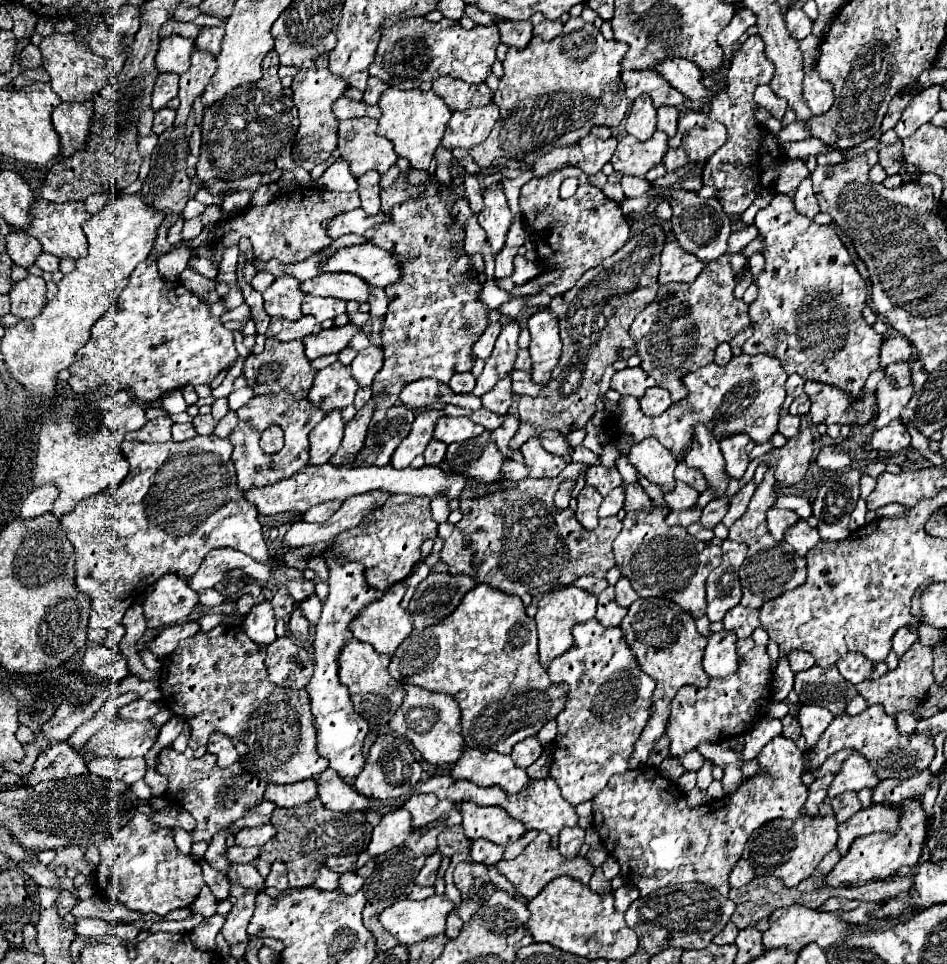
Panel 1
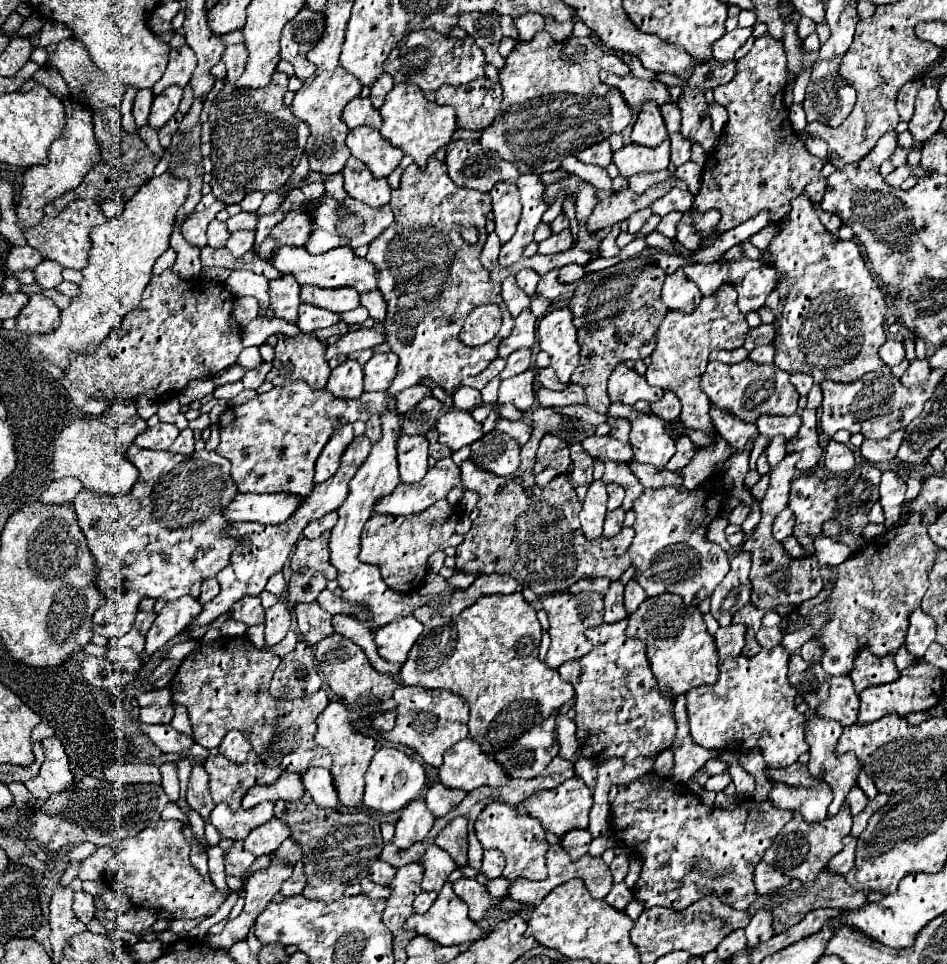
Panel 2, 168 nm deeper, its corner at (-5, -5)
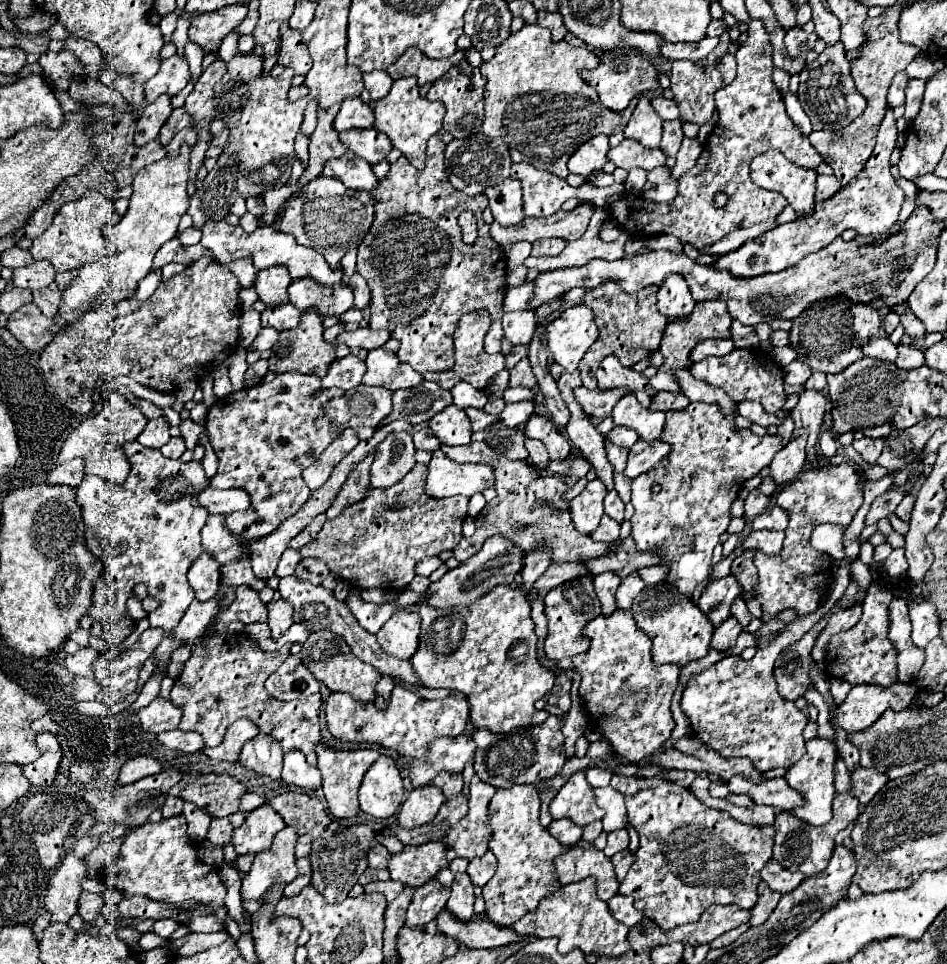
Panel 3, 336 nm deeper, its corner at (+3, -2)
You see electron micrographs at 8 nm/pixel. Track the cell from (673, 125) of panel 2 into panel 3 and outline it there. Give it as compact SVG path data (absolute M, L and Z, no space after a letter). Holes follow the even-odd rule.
M654 96L652 98L652 106L656 110L656 114L662 120L676 120L678 118L678 106L674 100L668 100L664 96Z

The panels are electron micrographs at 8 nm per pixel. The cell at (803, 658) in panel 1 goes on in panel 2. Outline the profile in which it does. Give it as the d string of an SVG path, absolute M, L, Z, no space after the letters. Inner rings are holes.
M808 641L802 649L800 649L804 661L810 661L810 663L818 663L824 649L820 649L820 641Z

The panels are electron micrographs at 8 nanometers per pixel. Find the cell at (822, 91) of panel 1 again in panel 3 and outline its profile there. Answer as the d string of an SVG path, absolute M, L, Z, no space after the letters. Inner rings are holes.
M842 42L828 46L812 64L806 64L806 68L798 76L798 100L808 118L812 120L814 130L836 130L836 126L846 126L848 122L852 122L852 118L862 114L866 102L852 82L850 64L846 60Z

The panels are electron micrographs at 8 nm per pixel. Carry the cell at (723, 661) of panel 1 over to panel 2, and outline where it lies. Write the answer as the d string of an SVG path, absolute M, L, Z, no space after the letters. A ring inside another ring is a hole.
M738 623L738 625L728 625L728 627L720 627L716 631L716 645L718 645L718 653L720 653L720 663L726 659L726 657L732 657L732 655L740 655L746 639L744 639L744 623Z

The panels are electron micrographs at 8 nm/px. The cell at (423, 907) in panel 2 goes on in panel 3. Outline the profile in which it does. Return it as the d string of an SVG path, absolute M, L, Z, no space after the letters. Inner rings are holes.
M438 880L428 882L424 888L416 888L414 898L408 906L406 926L424 926L426 922L434 920L436 914L446 906L450 890L442 886Z

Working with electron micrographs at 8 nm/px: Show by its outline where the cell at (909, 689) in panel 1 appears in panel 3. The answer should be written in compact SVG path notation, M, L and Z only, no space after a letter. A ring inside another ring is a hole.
M896 682L890 688L860 684L848 692L832 720L846 732L858 732L872 726L888 708L896 712L910 708L918 692L920 686L916 682Z

